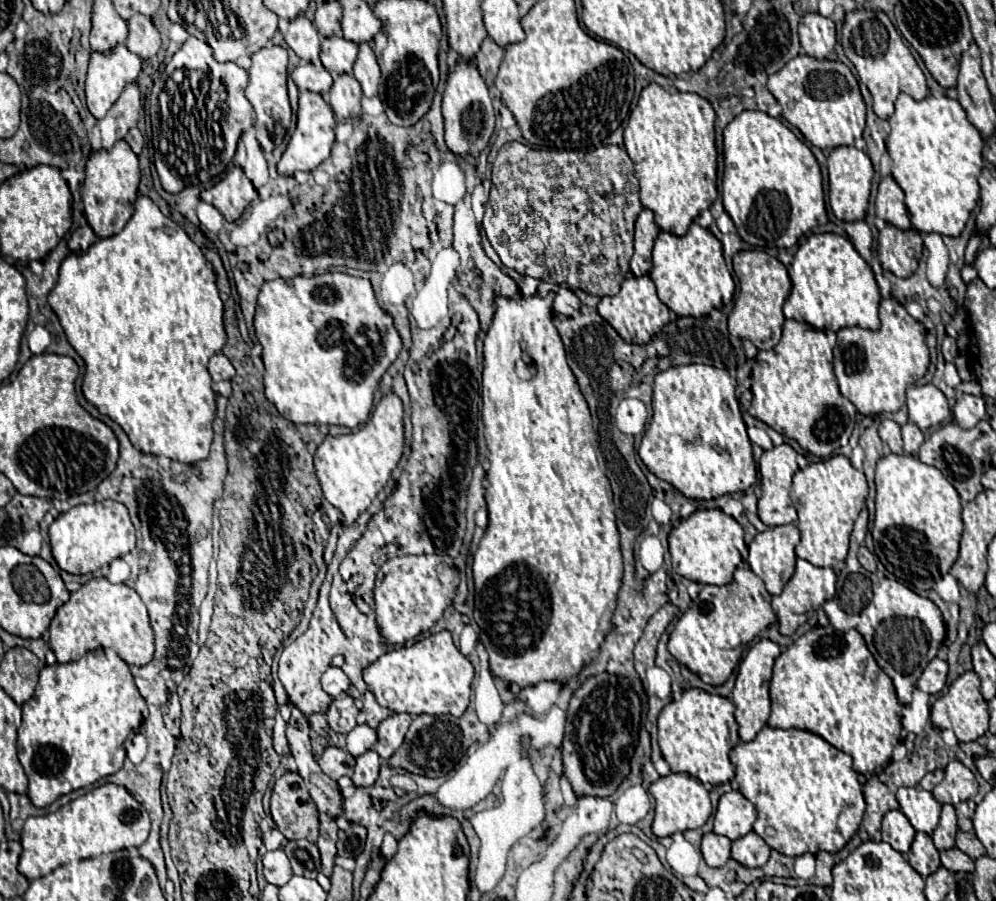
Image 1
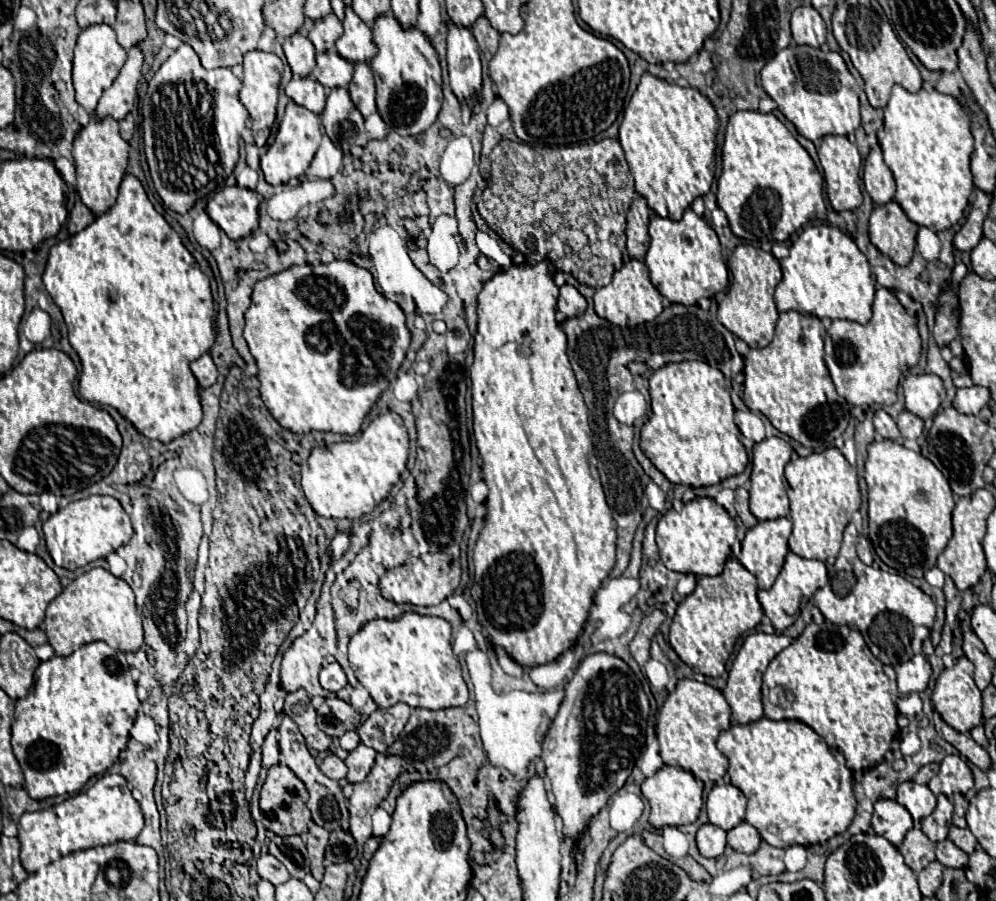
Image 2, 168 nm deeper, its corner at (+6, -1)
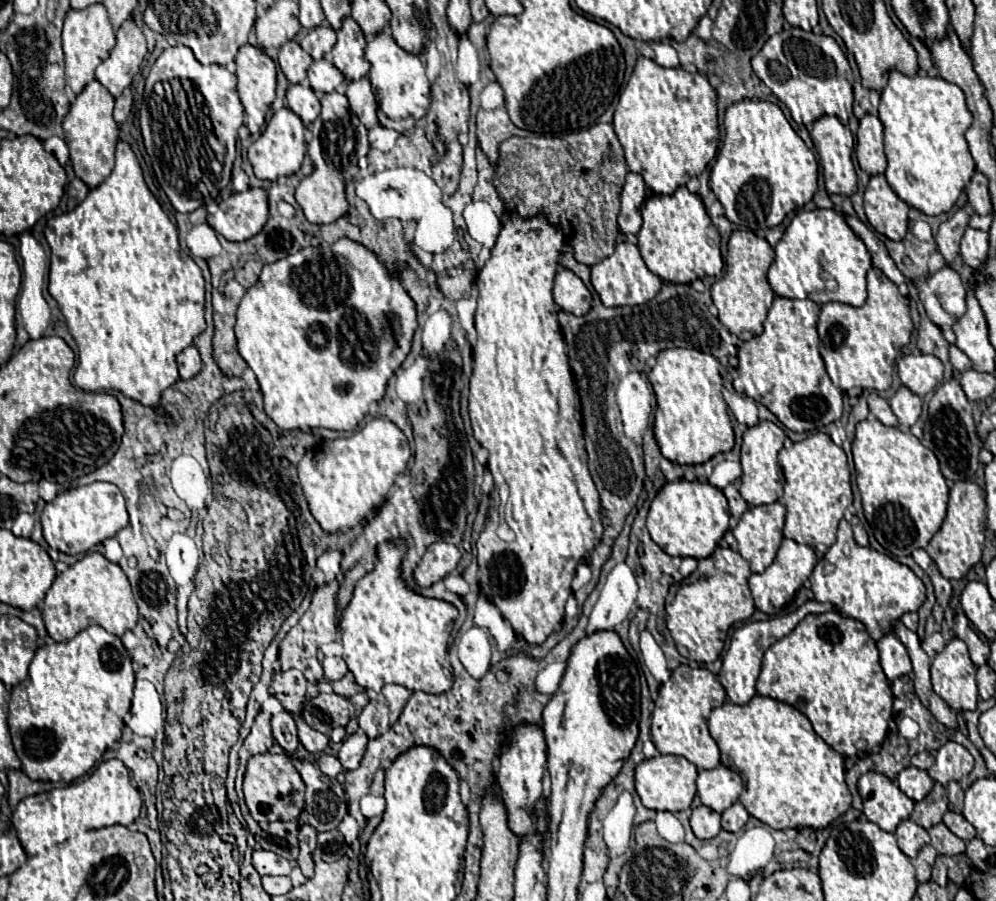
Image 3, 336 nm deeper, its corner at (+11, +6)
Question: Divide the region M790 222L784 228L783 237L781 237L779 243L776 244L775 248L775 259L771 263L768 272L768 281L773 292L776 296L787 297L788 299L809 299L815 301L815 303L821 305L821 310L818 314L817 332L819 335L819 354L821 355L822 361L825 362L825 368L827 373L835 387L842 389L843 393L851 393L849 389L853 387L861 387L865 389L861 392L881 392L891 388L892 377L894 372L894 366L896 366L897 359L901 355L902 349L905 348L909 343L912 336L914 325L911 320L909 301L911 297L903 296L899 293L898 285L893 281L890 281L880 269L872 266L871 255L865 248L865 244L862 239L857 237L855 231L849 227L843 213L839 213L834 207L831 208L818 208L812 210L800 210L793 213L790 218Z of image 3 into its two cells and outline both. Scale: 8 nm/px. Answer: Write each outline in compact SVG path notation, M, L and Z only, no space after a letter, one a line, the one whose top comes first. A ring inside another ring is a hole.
M834 207L793 213L775 248L768 281L776 296L809 299L822 305L830 302L862 307L868 297L866 275L872 269L869 251L849 227L843 213Z
M872 266L866 275L868 297L862 307L830 302L821 305L817 332L819 354L835 387L843 393L861 387L861 392L881 392L891 388L894 366L902 349L909 343L914 325L911 320L911 297L899 293L898 285L890 281L880 269Z

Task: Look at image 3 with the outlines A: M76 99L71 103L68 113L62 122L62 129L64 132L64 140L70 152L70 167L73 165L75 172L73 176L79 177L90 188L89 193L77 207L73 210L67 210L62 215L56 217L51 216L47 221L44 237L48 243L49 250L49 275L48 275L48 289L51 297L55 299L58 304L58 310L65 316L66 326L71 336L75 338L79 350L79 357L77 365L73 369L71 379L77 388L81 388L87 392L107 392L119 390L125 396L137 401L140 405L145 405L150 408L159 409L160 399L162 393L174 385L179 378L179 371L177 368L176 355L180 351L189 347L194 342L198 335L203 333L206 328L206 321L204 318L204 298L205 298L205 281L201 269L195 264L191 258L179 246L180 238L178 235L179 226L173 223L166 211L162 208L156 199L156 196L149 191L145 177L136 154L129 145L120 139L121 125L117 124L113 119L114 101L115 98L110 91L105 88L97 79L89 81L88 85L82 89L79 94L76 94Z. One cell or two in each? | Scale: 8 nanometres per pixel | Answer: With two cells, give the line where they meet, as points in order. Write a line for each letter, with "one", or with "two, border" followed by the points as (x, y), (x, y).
A: two, border (119, 138), (116, 141), (113, 153), (114, 164), (110, 172), (98, 184), (90, 188)

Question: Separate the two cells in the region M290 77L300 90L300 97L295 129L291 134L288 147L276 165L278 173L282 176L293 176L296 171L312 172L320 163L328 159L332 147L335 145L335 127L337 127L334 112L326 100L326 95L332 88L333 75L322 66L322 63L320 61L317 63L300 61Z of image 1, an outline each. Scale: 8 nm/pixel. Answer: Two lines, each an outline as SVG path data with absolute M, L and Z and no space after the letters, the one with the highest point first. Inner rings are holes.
M300 61L297 67L290 75L298 90L312 91L313 94L326 97L329 94L333 84L333 75L317 63L308 63Z
M300 90L298 102L298 120L295 124L295 129L291 134L290 143L276 168L278 173L282 176L294 175L296 171L312 172L320 163L330 157L333 145L335 145L335 127L337 127L337 120L335 120L334 112L329 106L326 97L318 94L313 94L312 91Z

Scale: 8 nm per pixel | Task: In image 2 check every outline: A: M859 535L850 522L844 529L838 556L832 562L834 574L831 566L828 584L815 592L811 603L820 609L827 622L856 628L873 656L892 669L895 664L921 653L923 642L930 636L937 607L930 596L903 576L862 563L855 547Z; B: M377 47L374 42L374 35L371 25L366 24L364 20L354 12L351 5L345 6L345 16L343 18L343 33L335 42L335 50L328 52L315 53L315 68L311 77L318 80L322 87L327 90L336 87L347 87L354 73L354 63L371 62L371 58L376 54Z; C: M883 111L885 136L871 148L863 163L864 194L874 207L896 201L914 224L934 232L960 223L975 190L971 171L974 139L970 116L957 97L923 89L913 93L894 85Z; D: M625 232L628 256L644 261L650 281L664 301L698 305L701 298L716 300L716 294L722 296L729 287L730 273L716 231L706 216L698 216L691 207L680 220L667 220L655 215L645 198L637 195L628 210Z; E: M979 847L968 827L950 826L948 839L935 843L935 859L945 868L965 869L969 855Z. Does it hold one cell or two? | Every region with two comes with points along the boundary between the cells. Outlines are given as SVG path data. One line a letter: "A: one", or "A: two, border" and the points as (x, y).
A: one
B: two, border (335, 48), (340, 55), (353, 63)
C: two, border (877, 144), (881, 149), (883, 162), (893, 176), (896, 186), (893, 196), (894, 200)
D: two, border (653, 213), (647, 225), (650, 241), (643, 260)
E: two, border (948, 839), (959, 847), (969, 854)

